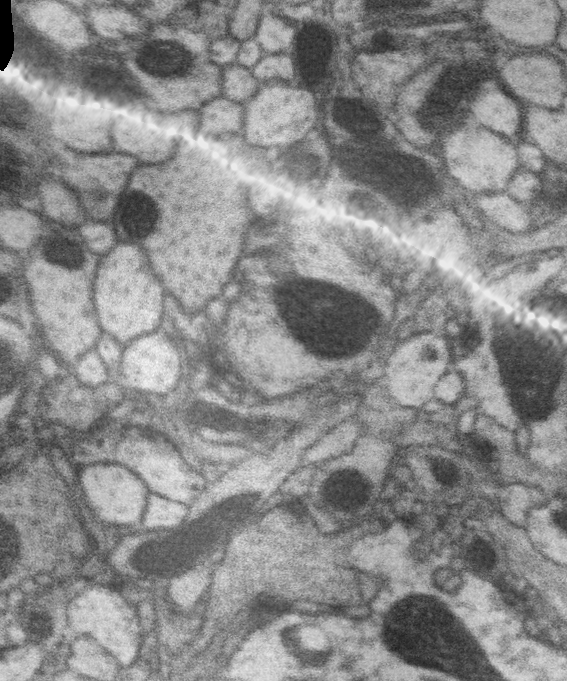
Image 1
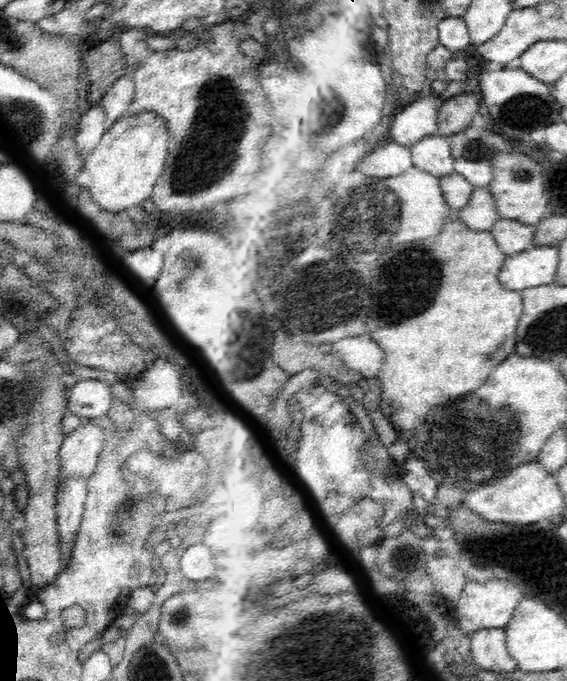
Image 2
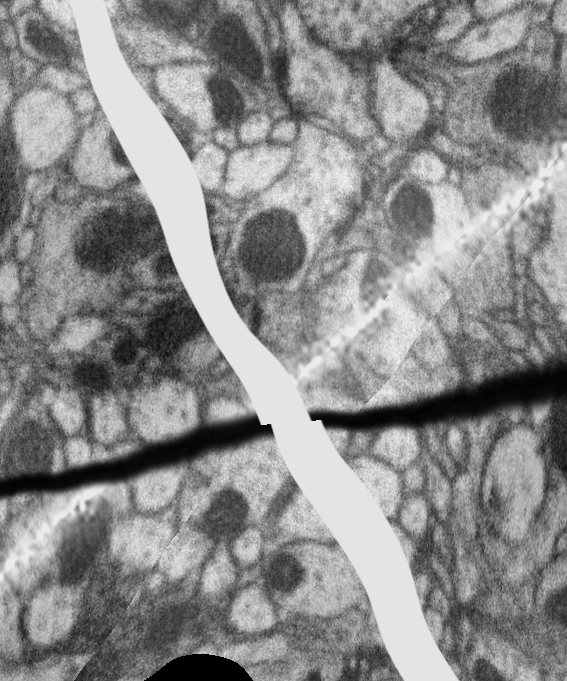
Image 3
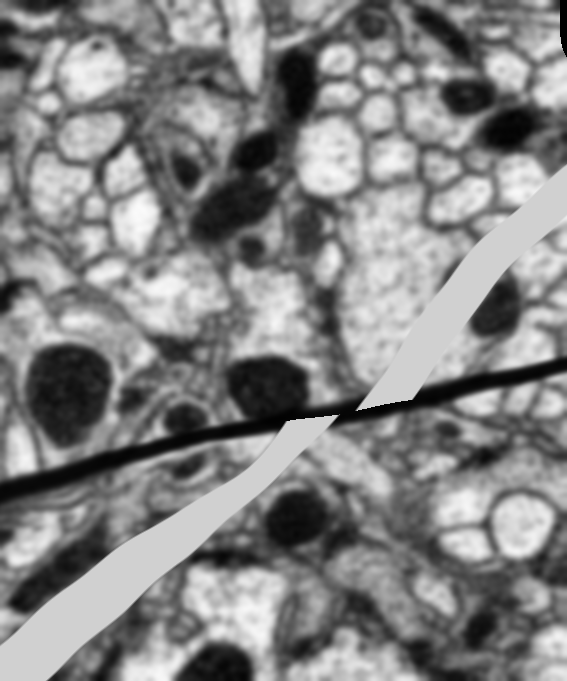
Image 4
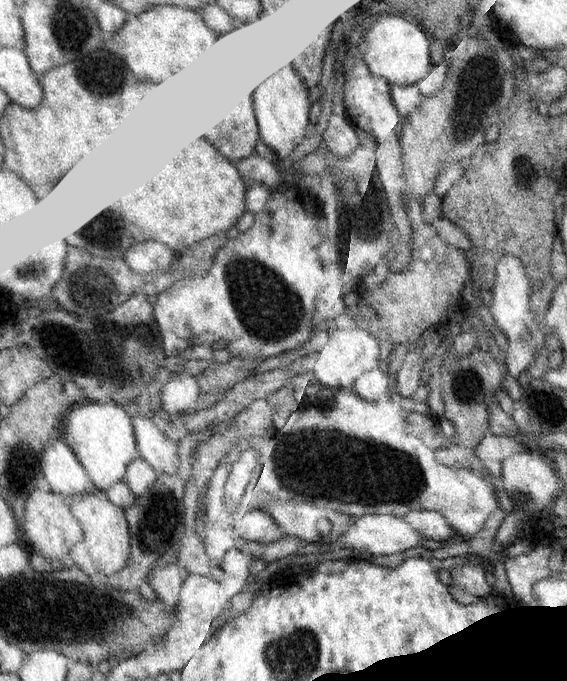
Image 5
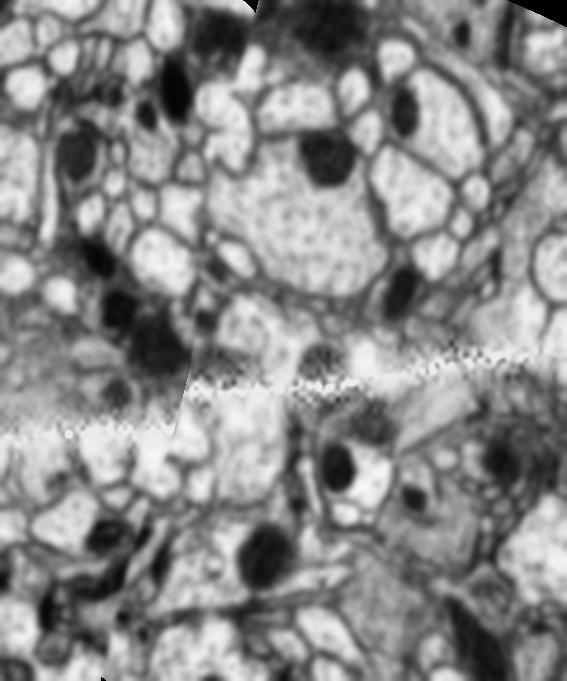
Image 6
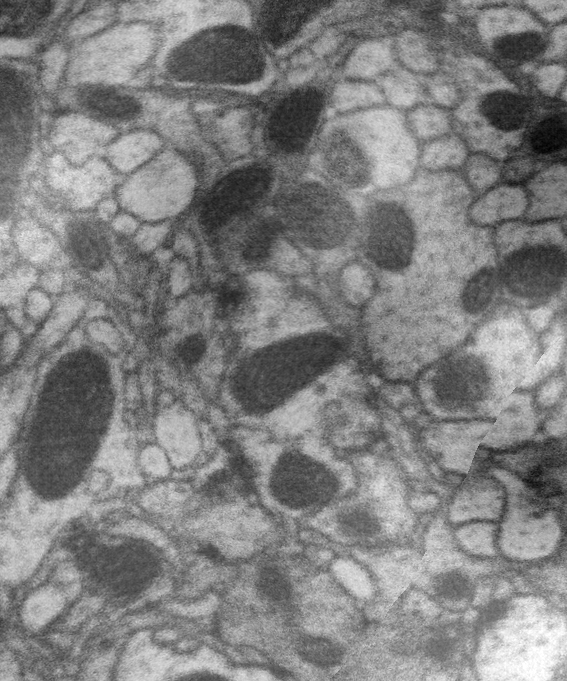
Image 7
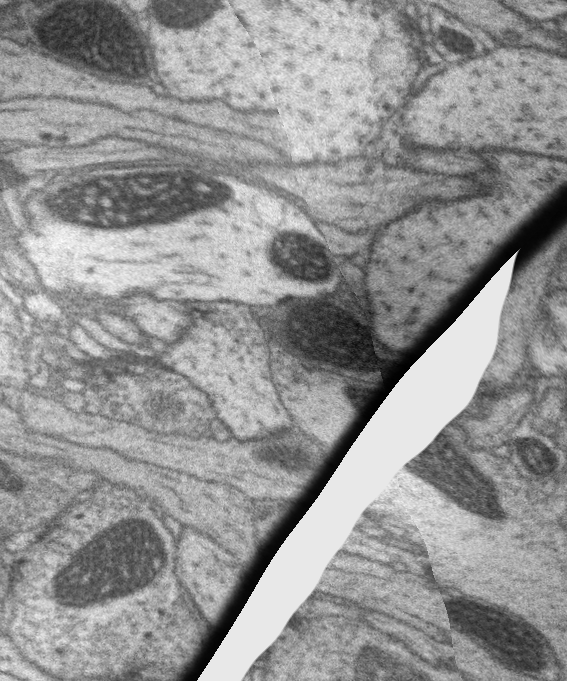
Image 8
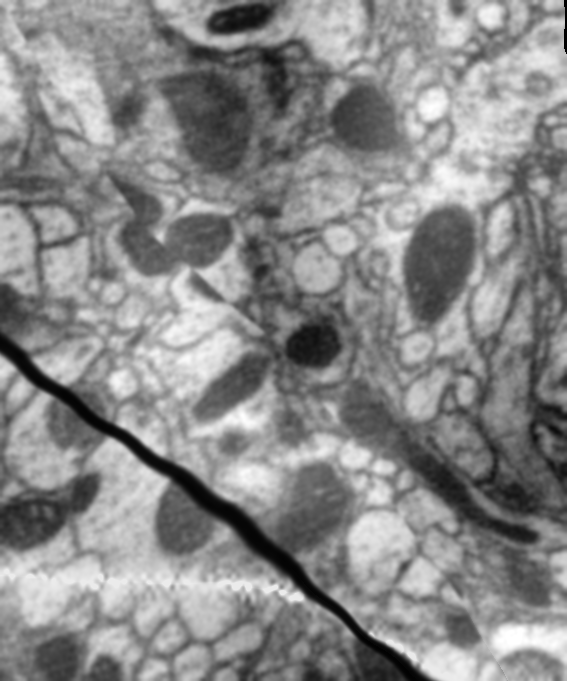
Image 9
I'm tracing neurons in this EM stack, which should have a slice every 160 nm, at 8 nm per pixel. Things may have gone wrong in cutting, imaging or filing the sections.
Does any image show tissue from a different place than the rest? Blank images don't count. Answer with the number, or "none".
8

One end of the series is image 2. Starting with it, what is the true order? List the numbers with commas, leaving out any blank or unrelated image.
2, 9, 7, 5, 1, 4, 6, 3

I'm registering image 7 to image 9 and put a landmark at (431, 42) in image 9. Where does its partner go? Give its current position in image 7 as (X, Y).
(34, 664)

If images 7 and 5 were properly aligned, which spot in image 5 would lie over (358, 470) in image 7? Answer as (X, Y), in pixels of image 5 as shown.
(336, 199)

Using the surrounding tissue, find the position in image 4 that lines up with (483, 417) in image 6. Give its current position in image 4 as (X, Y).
(330, 486)

